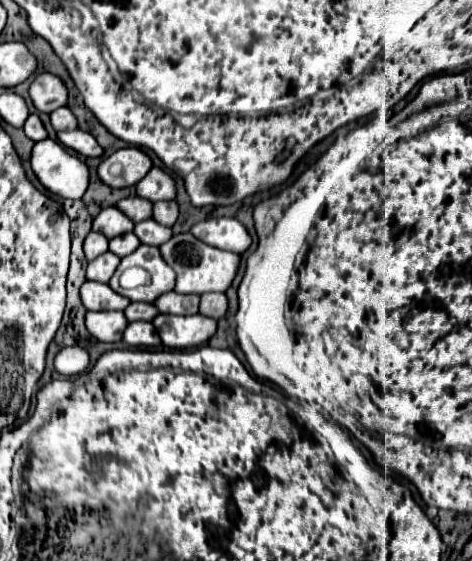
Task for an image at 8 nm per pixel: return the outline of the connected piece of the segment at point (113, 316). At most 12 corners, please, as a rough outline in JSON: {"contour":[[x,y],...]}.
{"contour":[[87,312],[87,330],[101,342],[119,342],[123,312]]}

